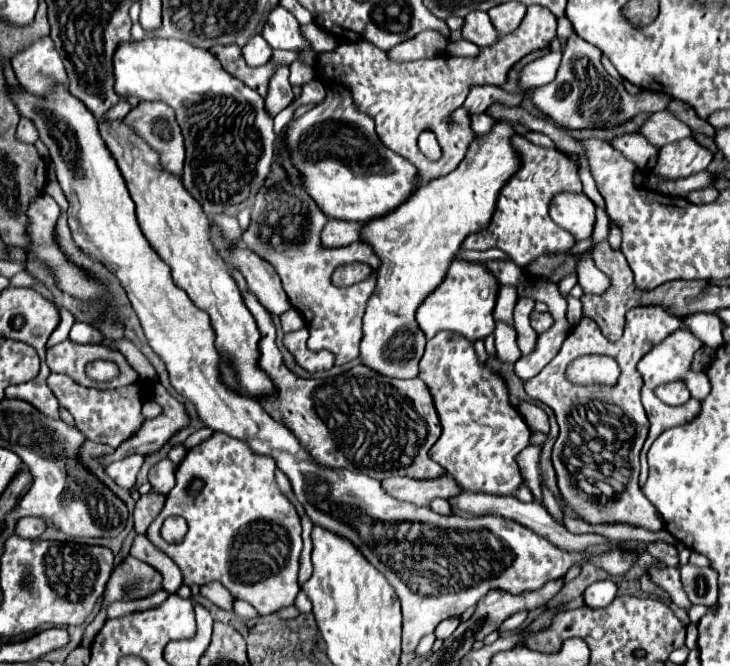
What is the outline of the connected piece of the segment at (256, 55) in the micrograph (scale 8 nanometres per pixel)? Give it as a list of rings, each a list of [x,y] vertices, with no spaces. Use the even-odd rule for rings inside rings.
[[[260,34],[254,36],[254,38],[250,38],[250,42],[242,48],[242,52],[244,52],[244,58],[246,58],[246,62],[248,62],[250,66],[262,66],[262,64],[266,64],[266,62],[270,60],[270,56],[272,56],[270,44],[268,44]]]

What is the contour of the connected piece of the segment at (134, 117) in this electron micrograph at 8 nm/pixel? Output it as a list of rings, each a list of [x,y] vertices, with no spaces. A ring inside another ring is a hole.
[[[140,102],[124,118],[162,158],[162,166],[180,174],[184,168],[184,140],[174,110],[162,102]]]

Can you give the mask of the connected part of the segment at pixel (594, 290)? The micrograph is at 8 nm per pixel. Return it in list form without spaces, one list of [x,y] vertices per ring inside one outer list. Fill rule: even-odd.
[[[586,254],[576,256],[578,258],[578,284],[582,286],[582,290],[586,294],[602,294],[606,290],[606,286],[610,286],[610,280],[606,278],[606,274],[602,274],[592,258],[588,258]]]

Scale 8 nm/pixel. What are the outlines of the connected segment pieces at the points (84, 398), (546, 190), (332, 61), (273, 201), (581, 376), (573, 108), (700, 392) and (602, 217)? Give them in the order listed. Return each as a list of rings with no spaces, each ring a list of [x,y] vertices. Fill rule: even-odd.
[[[50,374],[48,386],[54,392],[54,396],[58,398],[60,406],[64,406],[74,416],[76,426],[92,442],[108,444],[116,450],[122,442],[132,438],[144,424],[142,404],[144,404],[146,392],[150,390],[148,384],[134,382],[134,384],[122,386],[122,388],[114,388],[114,390],[96,390],[96,388],[86,388],[86,386],[76,384],[66,374]]]
[[[514,136],[512,142],[514,142],[514,148],[520,152],[522,168],[502,188],[490,226],[484,228],[482,232],[470,234],[462,246],[466,250],[500,248],[512,258],[512,262],[516,262],[520,268],[526,268],[532,260],[536,260],[542,254],[564,256],[566,250],[576,244],[570,232],[562,230],[552,222],[552,218],[548,216],[548,206],[552,196],[556,196],[558,192],[564,192],[564,190],[582,192],[582,182],[578,178],[578,166],[568,158],[568,154],[558,152],[556,148],[534,146],[522,136]]]
[[[506,2],[491,8],[488,15],[491,22],[494,22],[496,30],[506,36],[500,36],[496,44],[482,48],[478,58],[436,56],[436,58],[424,58],[412,62],[396,62],[390,60],[388,54],[384,50],[378,50],[378,46],[374,46],[372,42],[362,40],[362,42],[344,42],[334,52],[320,54],[316,66],[322,72],[324,80],[342,82],[352,92],[356,106],[374,118],[380,140],[390,150],[394,150],[396,154],[404,156],[414,166],[418,166],[428,182],[436,176],[444,176],[452,172],[460,162],[460,158],[464,158],[468,150],[468,142],[474,140],[474,132],[470,128],[470,114],[466,112],[466,108],[462,108],[468,96],[468,88],[472,84],[502,86],[514,62],[518,62],[522,56],[538,48],[548,48],[552,38],[556,36],[556,16],[538,4],[528,6],[526,12],[524,4]],[[422,130],[436,132],[438,144],[442,148],[442,158],[438,162],[430,162],[418,150],[418,136]]]
[[[280,162],[272,164],[268,178],[256,194],[256,204],[252,208],[252,222],[246,228],[242,240],[254,250],[262,260],[270,262],[282,280],[284,292],[288,294],[292,306],[302,314],[306,328],[310,332],[306,344],[310,350],[328,350],[336,358],[336,366],[342,366],[358,358],[358,346],[362,340],[362,316],[366,302],[376,286],[376,274],[380,268],[380,258],[374,254],[372,246],[366,242],[352,242],[348,246],[326,248],[320,242],[320,232],[328,216],[322,214],[318,204],[308,196],[302,186],[294,186],[288,180],[288,172]],[[364,262],[372,268],[372,274],[352,286],[338,288],[332,284],[332,272],[342,264]]]
[[[586,356],[578,358],[570,366],[572,382],[594,382],[594,384],[608,384],[614,386],[618,382],[620,370],[612,358],[606,356]]]
[[[572,34],[564,48],[558,76],[550,84],[532,90],[530,100],[542,114],[550,116],[558,126],[566,130],[584,130],[584,128],[614,128],[618,124],[632,120],[642,112],[654,114],[666,110],[672,96],[650,90],[642,90],[642,94],[628,94],[622,82],[612,78],[600,64],[598,48],[590,46],[586,40]]]
[[[680,328],[676,330],[674,334],[666,336],[658,346],[654,346],[640,362],[638,362],[638,372],[642,376],[642,406],[646,406],[646,410],[650,408],[658,408],[658,402],[656,402],[656,394],[654,394],[654,388],[660,386],[660,384],[668,384],[668,382],[684,382],[692,394],[692,398],[696,400],[704,400],[706,394],[710,392],[710,384],[708,384],[708,378],[704,374],[694,374],[690,364],[692,364],[692,358],[694,358],[694,352],[702,346],[702,342],[686,328]]]
[[[598,208],[598,210],[596,210],[596,228],[594,228],[592,246],[590,246],[586,252],[590,254],[590,252],[592,252],[592,248],[594,248],[596,244],[600,244],[602,240],[606,240],[606,238],[608,238],[608,234],[610,234],[610,218],[606,216],[606,212],[604,212],[602,208]]]

